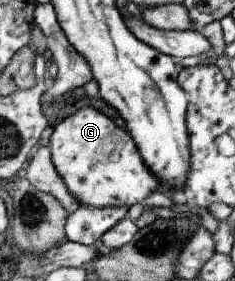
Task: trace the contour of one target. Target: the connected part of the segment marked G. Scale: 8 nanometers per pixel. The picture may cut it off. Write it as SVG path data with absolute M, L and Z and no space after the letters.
M84 107L60 121L50 135L48 146L57 173L81 206L101 209L121 206L130 208L135 203L141 203L151 192L161 191L161 183L143 163L133 138L123 128L117 127L111 118L95 108Z

